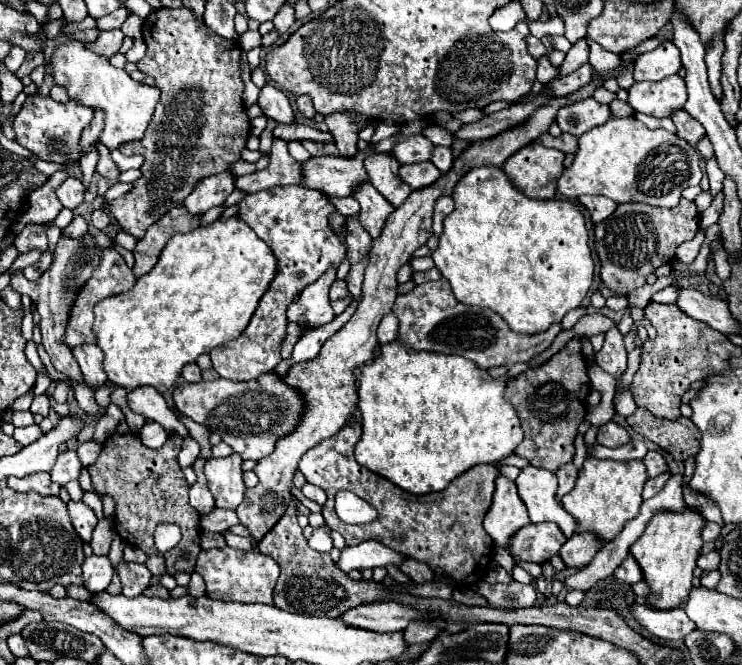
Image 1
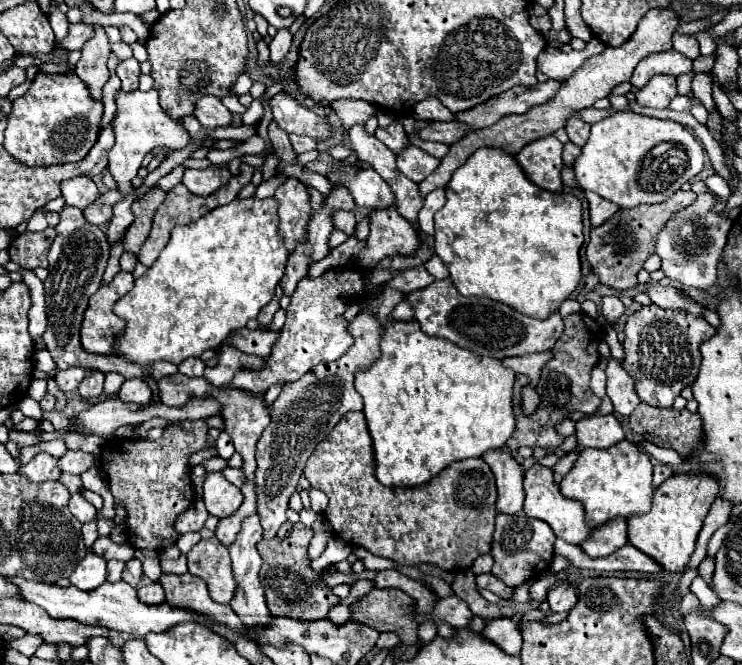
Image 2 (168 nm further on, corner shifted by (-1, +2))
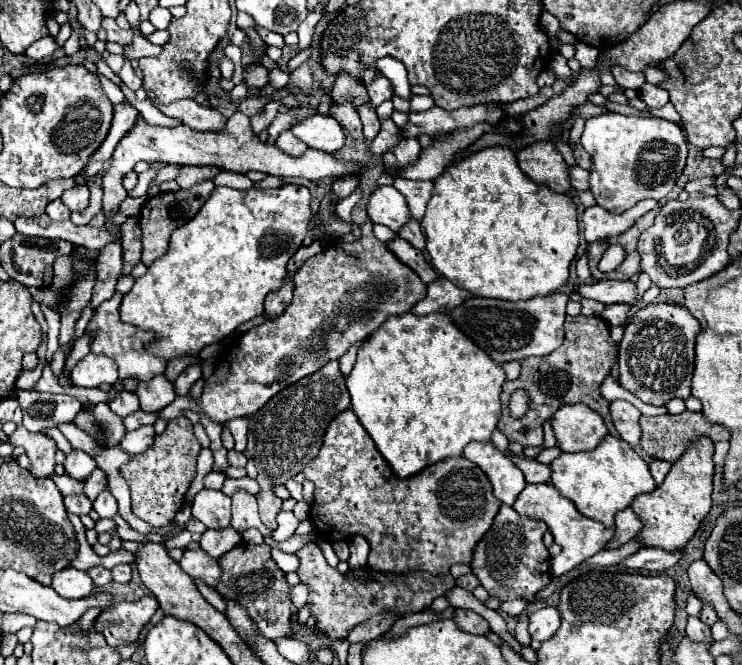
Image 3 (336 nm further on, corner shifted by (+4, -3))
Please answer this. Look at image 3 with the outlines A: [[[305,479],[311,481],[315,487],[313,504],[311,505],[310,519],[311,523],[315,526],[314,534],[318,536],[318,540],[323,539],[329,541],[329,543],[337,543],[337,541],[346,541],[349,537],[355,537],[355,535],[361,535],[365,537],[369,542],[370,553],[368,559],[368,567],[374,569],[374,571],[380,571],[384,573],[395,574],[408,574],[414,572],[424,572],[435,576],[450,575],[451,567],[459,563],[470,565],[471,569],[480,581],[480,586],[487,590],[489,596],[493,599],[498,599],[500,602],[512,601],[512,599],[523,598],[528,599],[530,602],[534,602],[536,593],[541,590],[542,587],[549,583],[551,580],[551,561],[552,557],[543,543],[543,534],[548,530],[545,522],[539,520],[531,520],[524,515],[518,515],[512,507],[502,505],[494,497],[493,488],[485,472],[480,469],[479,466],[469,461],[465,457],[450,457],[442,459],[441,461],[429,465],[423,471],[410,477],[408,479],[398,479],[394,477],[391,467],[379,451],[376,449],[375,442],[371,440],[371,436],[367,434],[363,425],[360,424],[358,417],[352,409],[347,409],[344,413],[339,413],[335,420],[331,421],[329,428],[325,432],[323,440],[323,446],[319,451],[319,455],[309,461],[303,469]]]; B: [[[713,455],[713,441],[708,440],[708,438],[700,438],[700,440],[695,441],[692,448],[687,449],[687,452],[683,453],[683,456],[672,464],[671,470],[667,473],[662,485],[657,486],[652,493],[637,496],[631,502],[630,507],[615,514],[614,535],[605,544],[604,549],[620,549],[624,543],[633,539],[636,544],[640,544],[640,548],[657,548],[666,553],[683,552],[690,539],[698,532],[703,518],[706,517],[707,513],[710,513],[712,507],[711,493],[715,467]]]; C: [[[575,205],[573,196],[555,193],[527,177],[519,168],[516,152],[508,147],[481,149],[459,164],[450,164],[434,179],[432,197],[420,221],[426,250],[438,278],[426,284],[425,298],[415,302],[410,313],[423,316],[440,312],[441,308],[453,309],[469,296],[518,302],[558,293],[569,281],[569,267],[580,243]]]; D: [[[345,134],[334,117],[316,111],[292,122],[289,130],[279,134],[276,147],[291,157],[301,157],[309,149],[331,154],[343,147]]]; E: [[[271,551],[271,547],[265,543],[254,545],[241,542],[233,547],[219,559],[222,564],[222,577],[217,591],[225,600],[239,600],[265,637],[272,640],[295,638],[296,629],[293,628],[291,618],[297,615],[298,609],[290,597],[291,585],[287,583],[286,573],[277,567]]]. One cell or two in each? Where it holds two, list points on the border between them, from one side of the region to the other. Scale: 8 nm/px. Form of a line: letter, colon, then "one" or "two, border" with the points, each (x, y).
A: two, border (502, 506), (494, 515), (490, 527), (474, 547), (470, 564)
B: two, border (630, 507), (640, 524), (633, 538)
C: two, border (438, 276), (441, 275), (448, 278), (457, 286), (466, 290), (470, 295)
D: two, border (289, 130), (300, 139), (310, 148)
E: one

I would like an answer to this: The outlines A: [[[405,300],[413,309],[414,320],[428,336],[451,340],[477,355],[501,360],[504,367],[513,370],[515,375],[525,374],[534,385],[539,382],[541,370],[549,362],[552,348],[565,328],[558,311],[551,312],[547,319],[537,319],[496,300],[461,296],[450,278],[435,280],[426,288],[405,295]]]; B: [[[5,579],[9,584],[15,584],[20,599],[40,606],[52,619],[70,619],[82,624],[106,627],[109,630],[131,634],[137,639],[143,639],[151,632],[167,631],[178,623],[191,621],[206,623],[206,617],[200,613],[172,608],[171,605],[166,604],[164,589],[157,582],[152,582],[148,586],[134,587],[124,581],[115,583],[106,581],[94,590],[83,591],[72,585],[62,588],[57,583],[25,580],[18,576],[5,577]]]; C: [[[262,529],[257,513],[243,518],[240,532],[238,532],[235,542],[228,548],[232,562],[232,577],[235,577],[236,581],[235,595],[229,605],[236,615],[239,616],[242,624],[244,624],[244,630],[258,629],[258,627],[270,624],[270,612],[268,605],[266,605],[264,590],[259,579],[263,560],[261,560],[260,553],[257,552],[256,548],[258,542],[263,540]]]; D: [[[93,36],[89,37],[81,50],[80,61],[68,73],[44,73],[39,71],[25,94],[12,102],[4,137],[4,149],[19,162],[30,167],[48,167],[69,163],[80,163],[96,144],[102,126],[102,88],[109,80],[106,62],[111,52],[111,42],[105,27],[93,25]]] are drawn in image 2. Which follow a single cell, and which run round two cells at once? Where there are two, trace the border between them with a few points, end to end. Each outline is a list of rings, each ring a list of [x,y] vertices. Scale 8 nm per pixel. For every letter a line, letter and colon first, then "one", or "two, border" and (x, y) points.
A: two, border (550, 351), (508, 356), (501, 360)
B: two, border (137, 587), (136, 594), (144, 603), (164, 603)
C: one
D: two, border (72, 70), (82, 80), (88, 92), (100, 102)

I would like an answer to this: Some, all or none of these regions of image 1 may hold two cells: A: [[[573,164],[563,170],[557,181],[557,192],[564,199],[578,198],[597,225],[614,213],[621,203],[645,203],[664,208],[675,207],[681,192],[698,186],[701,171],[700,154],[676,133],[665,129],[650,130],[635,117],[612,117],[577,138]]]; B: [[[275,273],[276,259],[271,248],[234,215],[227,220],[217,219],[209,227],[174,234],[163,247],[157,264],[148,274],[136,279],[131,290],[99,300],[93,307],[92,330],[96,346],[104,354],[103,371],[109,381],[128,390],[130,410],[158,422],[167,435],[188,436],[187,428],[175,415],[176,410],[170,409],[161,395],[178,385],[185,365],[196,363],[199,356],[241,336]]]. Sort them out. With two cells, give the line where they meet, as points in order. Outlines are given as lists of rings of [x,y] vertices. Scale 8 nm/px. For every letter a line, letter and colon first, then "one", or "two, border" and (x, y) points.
A: two, border (577, 197), (583, 194), (605, 195), (618, 204)
B: two, border (128, 391), (140, 385), (151, 385), (161, 394)

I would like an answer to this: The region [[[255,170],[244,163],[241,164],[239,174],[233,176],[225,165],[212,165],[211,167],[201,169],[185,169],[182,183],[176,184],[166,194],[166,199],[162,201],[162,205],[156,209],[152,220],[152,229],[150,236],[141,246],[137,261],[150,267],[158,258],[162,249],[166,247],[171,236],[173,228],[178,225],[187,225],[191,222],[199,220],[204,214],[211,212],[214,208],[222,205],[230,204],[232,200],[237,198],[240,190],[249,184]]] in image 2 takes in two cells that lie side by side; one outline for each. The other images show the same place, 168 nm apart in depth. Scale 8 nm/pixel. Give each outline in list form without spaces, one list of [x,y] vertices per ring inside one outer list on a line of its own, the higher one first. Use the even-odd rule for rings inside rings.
[[[244,163],[241,164],[241,170],[236,176],[232,175],[232,178],[223,187],[220,187],[219,191],[214,192],[210,196],[195,196],[192,192],[185,188],[185,184],[176,184],[169,192],[166,194],[166,199],[162,201],[162,205],[156,209],[152,220],[152,229],[150,231],[150,236],[141,246],[139,256],[136,257],[137,261],[144,264],[144,266],[150,267],[152,263],[158,258],[162,249],[166,247],[167,242],[171,236],[173,228],[178,225],[187,225],[191,222],[199,220],[204,214],[211,212],[214,208],[218,208],[222,205],[230,204],[232,200],[237,198],[240,190],[249,184],[252,180],[252,175],[255,170]]]
[[[212,165],[201,169],[185,169],[181,180],[195,196],[210,196],[219,191],[232,178],[225,165]]]

